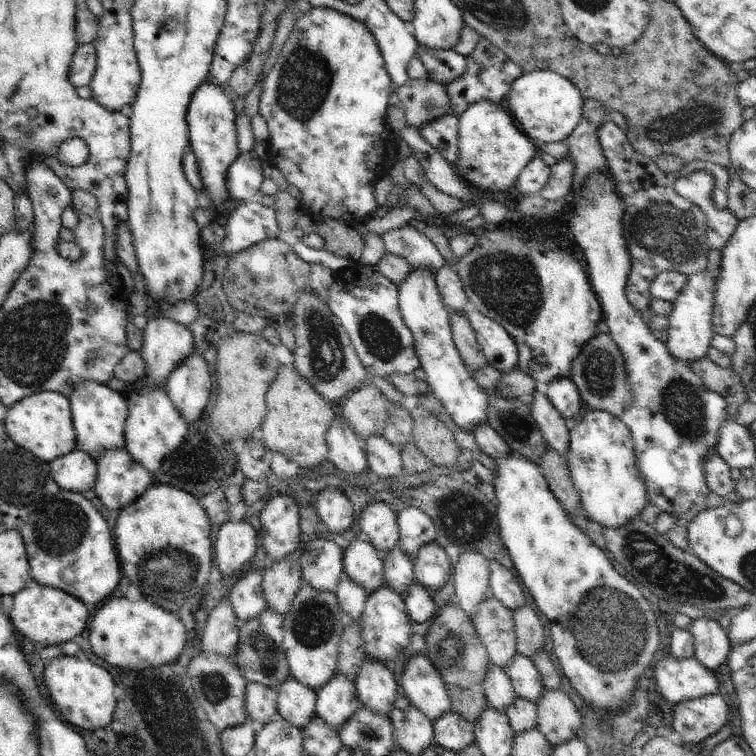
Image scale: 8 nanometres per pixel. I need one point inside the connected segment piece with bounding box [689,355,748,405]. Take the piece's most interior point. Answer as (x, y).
(724, 381)

